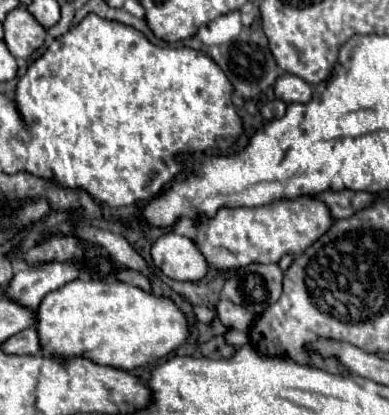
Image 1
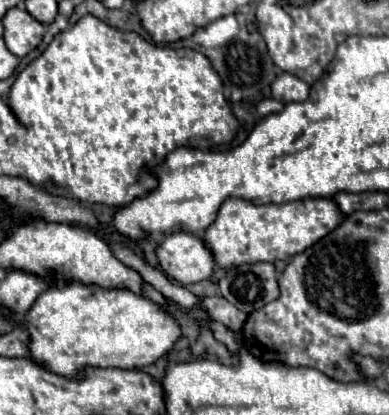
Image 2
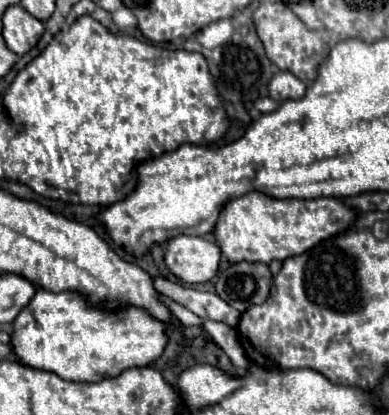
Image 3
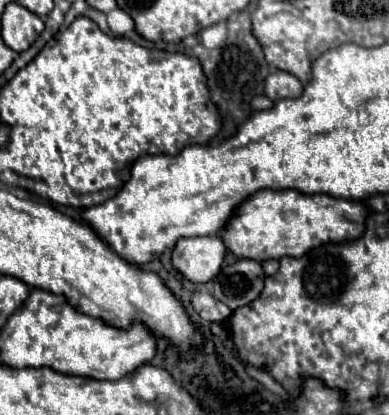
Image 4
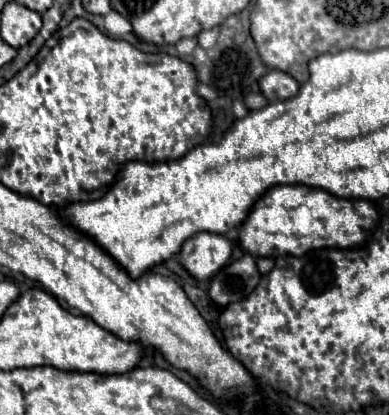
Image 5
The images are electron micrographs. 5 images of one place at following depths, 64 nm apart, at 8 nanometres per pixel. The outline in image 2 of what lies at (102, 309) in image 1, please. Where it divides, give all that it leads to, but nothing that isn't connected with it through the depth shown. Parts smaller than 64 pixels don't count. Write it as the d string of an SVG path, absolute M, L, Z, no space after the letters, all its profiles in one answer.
M66 284L44 290L24 314L22 326L28 330L30 360L70 380L82 380L86 368L144 368L166 354L180 336L174 318L150 298L136 296L128 290L104 290L84 284Z

